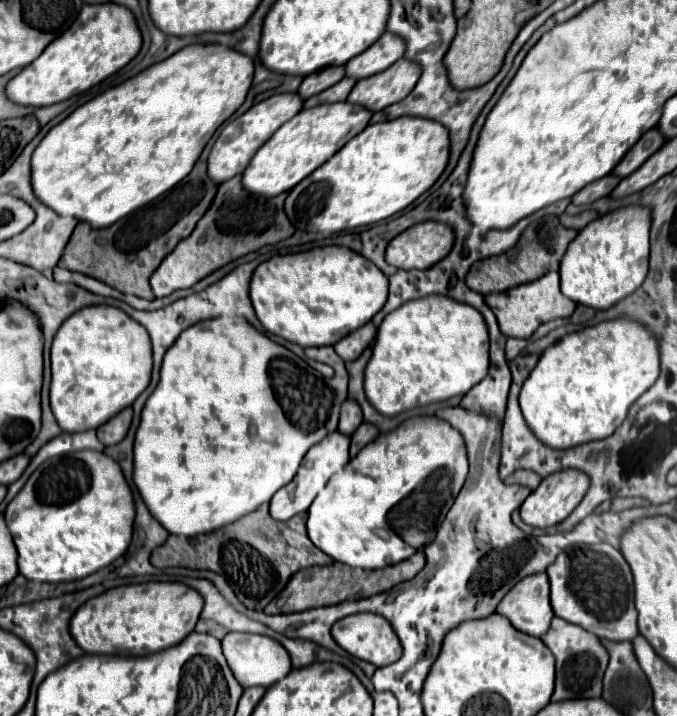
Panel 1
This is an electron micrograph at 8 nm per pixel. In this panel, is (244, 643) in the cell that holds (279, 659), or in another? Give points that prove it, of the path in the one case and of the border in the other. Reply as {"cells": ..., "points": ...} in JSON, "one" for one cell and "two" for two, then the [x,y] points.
{"cells":"one","points":[[259,666]]}

